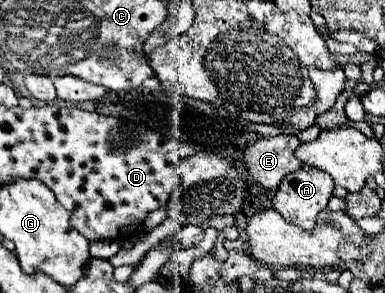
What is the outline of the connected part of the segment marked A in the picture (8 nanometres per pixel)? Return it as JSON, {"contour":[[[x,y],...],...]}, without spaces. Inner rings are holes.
{"contour":[[[303,166],[291,174],[287,174],[285,182],[279,184],[275,196],[273,196],[273,208],[291,224],[303,228],[305,232],[311,232],[317,224],[317,214],[327,208],[329,198],[333,196],[333,178],[323,172],[309,166]]]}

